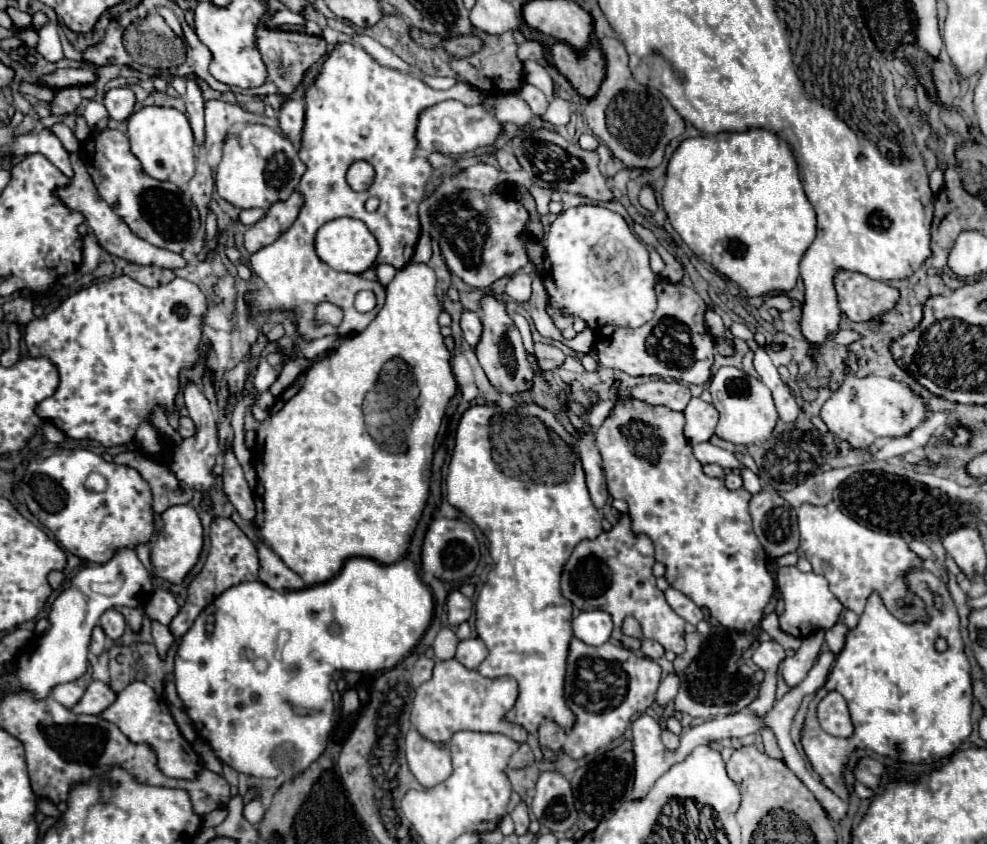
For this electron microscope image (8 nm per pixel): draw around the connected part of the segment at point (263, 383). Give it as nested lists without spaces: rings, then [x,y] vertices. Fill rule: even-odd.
[[[267,351],[261,355],[261,363],[257,367],[257,375],[255,375],[255,387],[257,387],[257,393],[261,391],[267,391],[271,387],[271,383],[275,381],[275,371],[273,367],[267,363]]]

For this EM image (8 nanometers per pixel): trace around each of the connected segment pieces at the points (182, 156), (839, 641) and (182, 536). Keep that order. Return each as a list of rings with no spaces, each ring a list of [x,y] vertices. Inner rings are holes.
[[[143,107],[129,117],[127,135],[131,141],[131,153],[139,159],[149,177],[181,185],[195,175],[193,133],[187,117],[181,111],[171,107]]]
[[[837,621],[833,627],[825,629],[825,643],[827,643],[827,647],[829,647],[835,655],[843,649],[845,633],[847,633],[847,625],[845,625],[843,621]]]
[[[191,505],[169,507],[163,513],[163,531],[153,541],[153,547],[151,547],[151,563],[155,567],[155,575],[173,585],[183,583],[187,573],[199,561],[201,549],[203,549],[203,527],[201,527],[197,511]]]

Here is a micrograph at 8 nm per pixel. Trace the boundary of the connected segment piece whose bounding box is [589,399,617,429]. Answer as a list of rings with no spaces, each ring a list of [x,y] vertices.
[[[607,399],[607,401],[601,401],[601,403],[593,409],[593,413],[589,415],[589,423],[591,423],[593,429],[597,429],[597,427],[605,421],[605,417],[611,413],[611,409],[615,407],[615,403],[617,403],[617,399]]]

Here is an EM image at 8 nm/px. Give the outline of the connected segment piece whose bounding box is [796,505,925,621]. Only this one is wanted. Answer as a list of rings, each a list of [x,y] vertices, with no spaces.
[[[803,505],[797,511],[797,522],[800,545],[796,553],[811,563],[813,573],[823,575],[829,581],[831,593],[843,603],[845,609],[851,609],[861,615],[869,593],[879,591],[887,609],[897,619],[925,621],[923,601],[911,595],[901,581],[901,573],[923,565],[921,559],[907,547],[901,537],[867,529],[843,515],[839,509],[829,511],[827,507]]]

